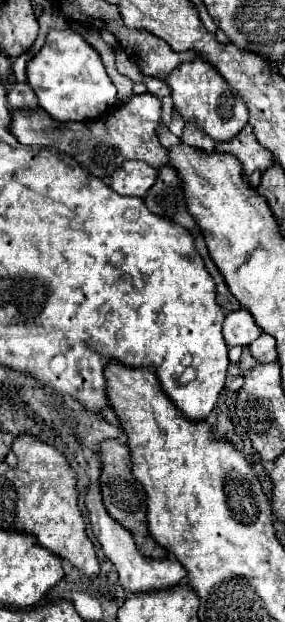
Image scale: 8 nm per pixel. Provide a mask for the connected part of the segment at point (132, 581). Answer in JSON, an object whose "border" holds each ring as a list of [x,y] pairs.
{"border":[[[92,456],[88,460],[88,474],[90,474],[90,488],[88,488],[88,496],[86,496],[86,506],[88,506],[88,512],[90,512],[90,522],[92,522],[92,530],[94,530],[94,536],[96,540],[100,542],[104,554],[108,556],[108,560],[116,566],[118,570],[118,582],[120,586],[126,590],[126,592],[132,592],[132,594],[140,594],[140,592],[158,592],[158,590],[168,590],[168,588],[176,588],[182,578],[186,576],[186,570],[184,566],[174,560],[174,558],[168,558],[168,560],[152,560],[152,558],[146,558],[138,552],[130,532],[126,532],[122,526],[118,526],[114,522],[114,518],[108,516],[108,512],[104,510],[102,506],[102,494],[100,494],[100,486],[98,486],[98,476],[100,476],[100,458],[98,456]]]}

